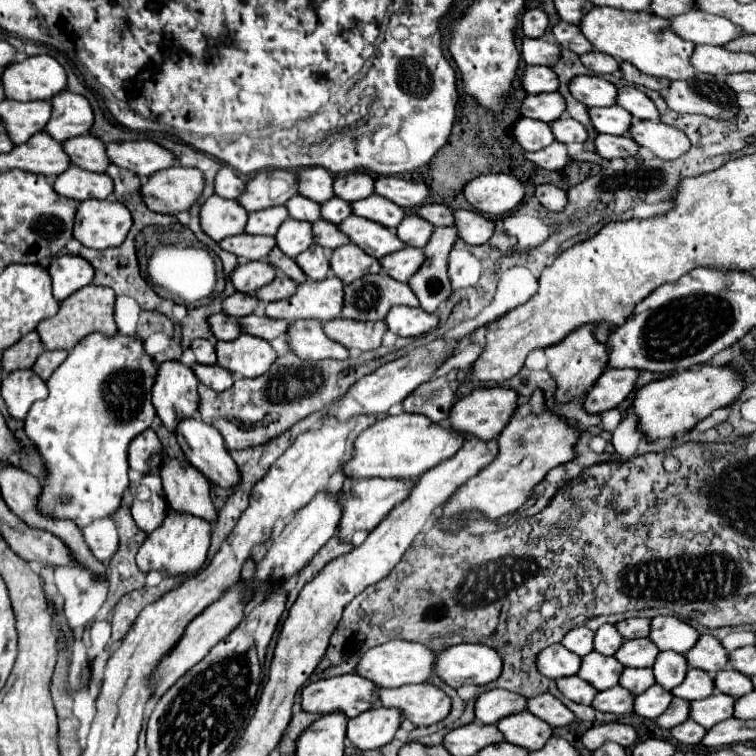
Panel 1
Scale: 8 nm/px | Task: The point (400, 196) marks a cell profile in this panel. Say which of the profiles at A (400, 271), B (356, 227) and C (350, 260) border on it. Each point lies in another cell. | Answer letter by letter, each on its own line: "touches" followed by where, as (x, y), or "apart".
A: apart
B: apart
C: apart

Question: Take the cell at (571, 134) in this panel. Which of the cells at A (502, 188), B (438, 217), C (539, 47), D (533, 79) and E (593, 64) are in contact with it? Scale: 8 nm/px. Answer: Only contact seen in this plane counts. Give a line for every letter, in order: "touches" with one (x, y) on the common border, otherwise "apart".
A: apart
B: apart
C: apart
D: apart
E: apart

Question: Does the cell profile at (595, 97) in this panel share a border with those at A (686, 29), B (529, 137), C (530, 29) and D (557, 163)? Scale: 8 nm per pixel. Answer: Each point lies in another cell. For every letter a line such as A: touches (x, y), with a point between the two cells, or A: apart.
A: apart
B: apart
C: apart
D: apart

